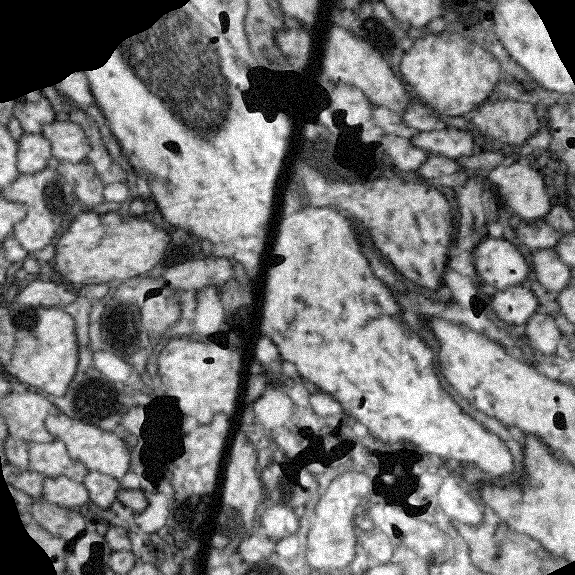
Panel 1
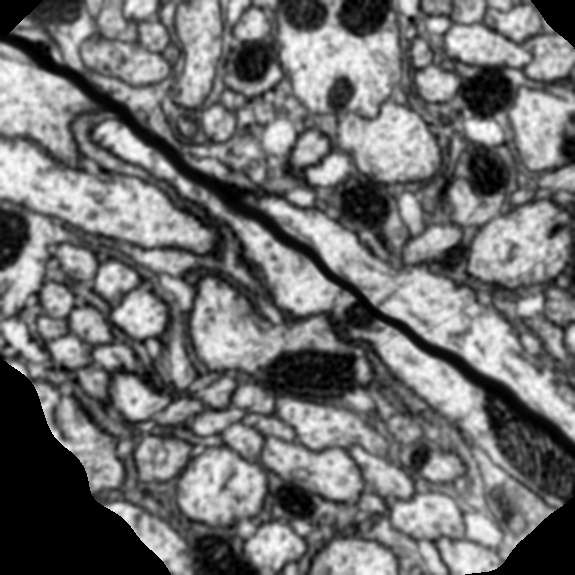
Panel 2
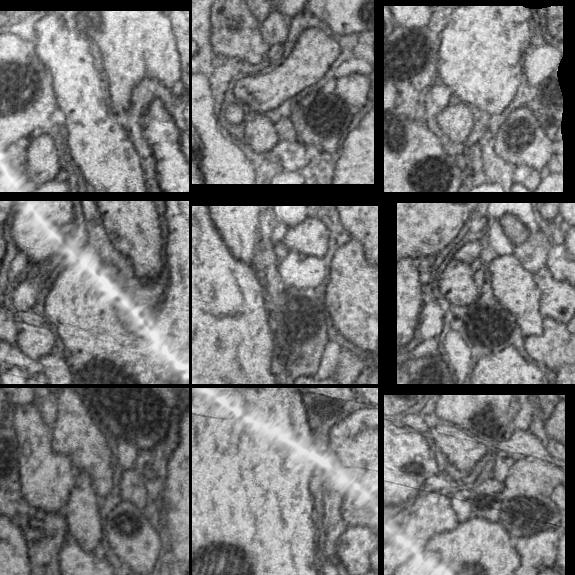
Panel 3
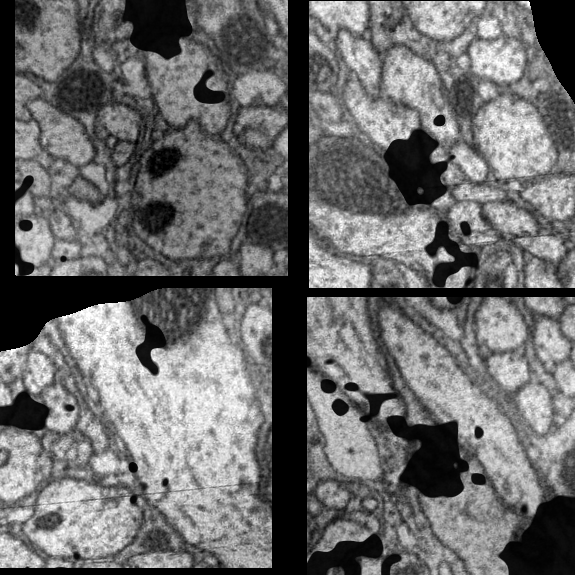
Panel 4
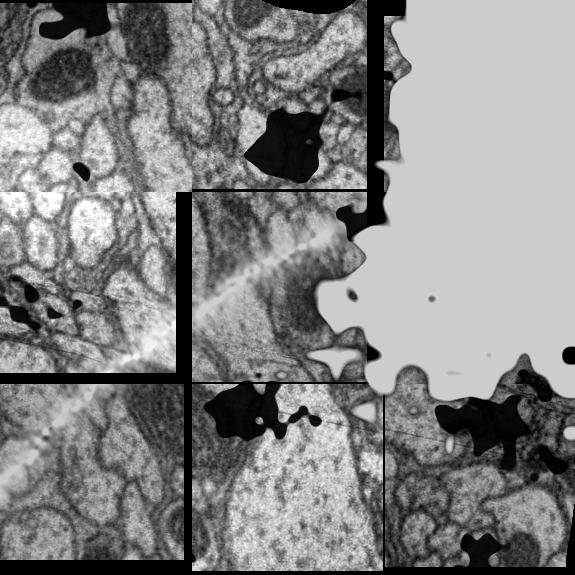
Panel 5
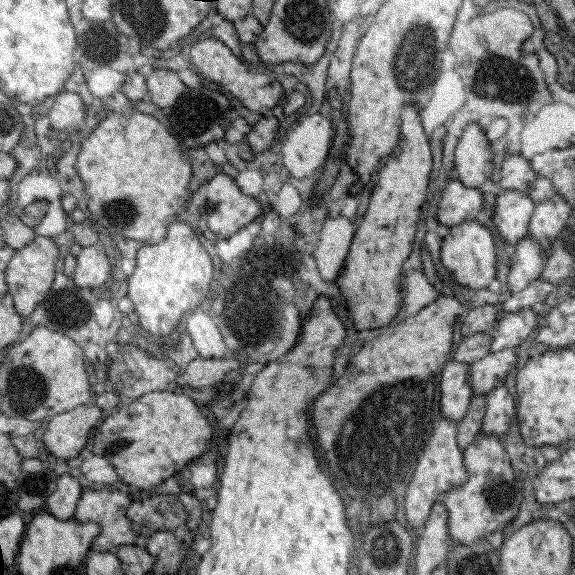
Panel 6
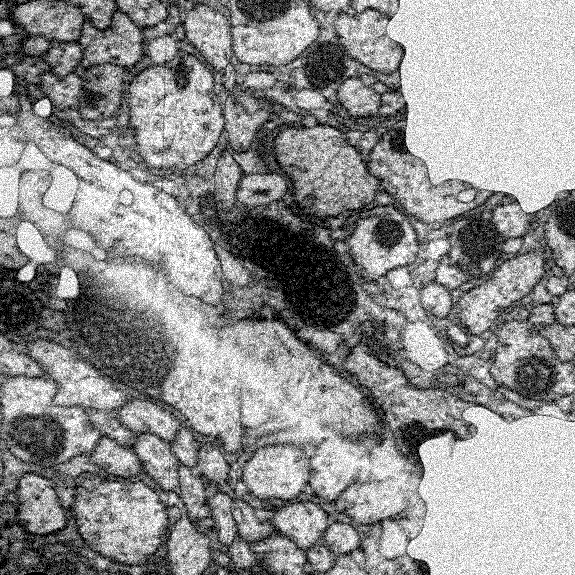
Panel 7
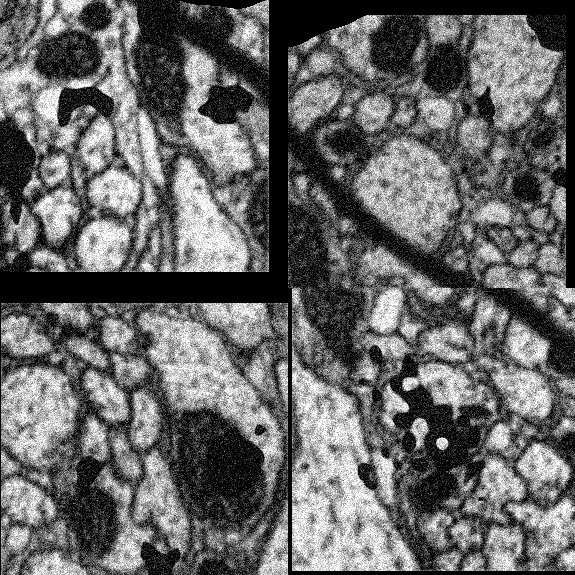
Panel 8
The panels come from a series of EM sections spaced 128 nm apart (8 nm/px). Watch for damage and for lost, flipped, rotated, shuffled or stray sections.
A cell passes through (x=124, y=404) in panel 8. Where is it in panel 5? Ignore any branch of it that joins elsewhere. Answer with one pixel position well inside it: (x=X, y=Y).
(x=86, y=354)

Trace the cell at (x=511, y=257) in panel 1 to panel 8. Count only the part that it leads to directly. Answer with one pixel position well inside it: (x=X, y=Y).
(x=101, y=246)

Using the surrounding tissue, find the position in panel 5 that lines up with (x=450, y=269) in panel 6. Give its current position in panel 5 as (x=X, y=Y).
(x=117, y=253)

